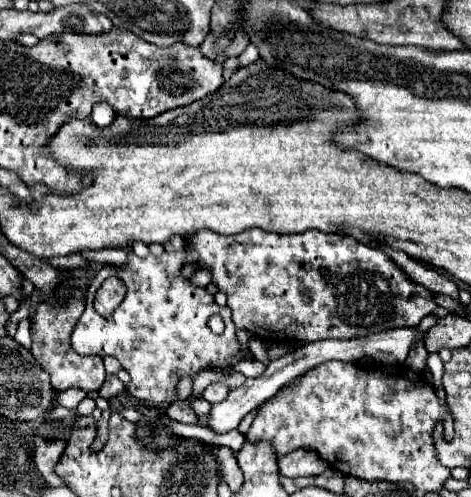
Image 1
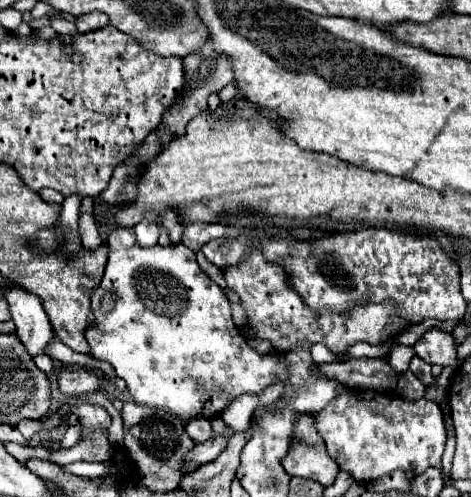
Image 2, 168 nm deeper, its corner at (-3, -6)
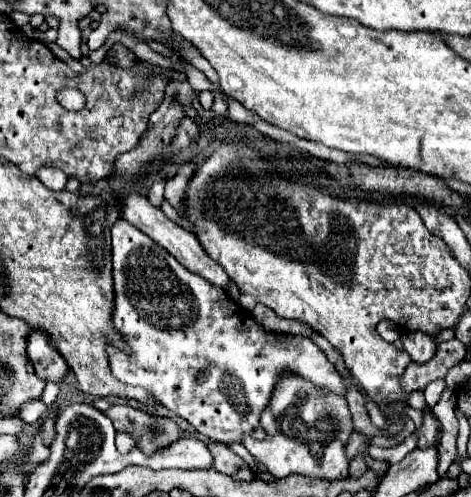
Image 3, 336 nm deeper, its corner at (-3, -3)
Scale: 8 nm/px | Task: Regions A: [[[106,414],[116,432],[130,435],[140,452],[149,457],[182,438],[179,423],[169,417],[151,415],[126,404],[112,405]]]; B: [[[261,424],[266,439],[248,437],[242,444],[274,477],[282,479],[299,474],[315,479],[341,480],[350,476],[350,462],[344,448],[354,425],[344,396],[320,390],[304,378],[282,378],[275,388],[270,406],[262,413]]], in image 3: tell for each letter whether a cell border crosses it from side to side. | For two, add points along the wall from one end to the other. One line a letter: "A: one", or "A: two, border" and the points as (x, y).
A: one
B: one

